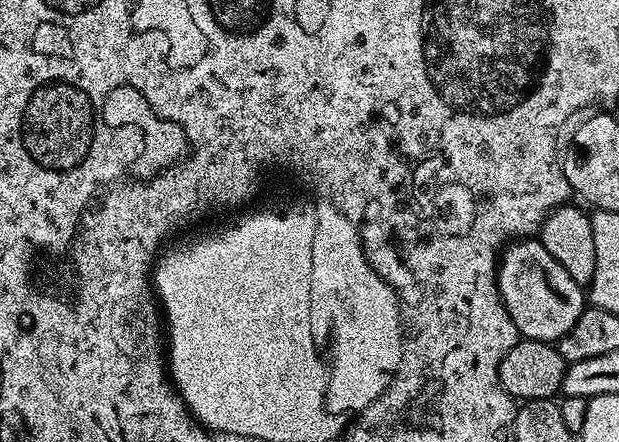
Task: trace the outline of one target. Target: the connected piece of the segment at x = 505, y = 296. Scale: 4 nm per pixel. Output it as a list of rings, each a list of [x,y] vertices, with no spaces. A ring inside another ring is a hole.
[[[534,237],[512,241],[502,251],[497,277],[503,307],[523,338],[558,343],[559,338],[577,324],[585,308],[584,287],[579,286]]]

